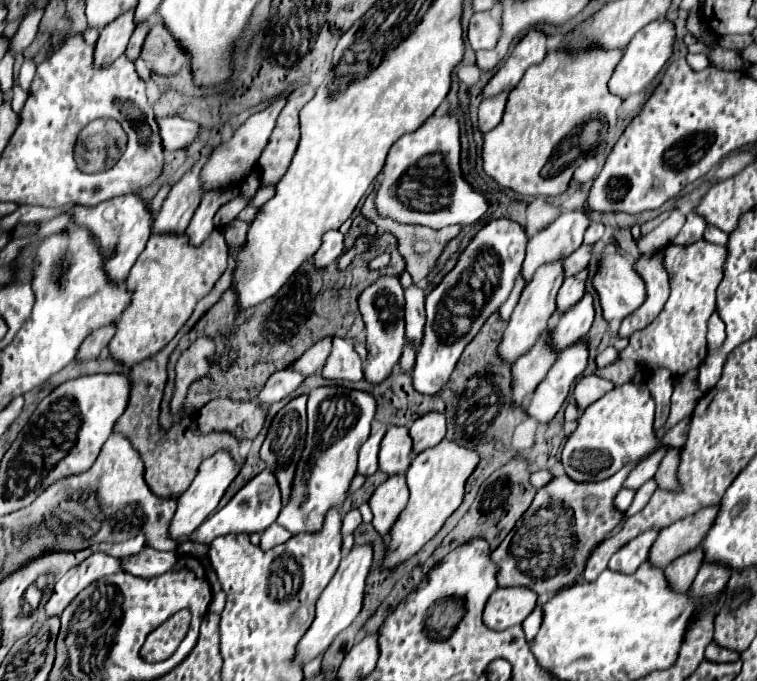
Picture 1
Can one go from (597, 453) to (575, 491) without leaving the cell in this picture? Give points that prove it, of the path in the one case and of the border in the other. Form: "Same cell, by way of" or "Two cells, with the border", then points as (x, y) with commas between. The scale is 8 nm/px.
Two cells, with the border (562, 471), (576, 482), (599, 482), (616, 475), (626, 464), (641, 459)

